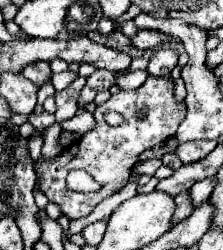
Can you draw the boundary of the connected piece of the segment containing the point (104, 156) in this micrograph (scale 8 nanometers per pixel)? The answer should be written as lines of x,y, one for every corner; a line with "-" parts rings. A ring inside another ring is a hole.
148,76
140,88
120,90
117,94
112,95
106,104
98,106
94,112
96,128
92,132
88,132
78,142
74,142
72,146
62,150
62,154
58,154
54,160
42,160
42,158
38,160
36,174
40,176
40,190
48,196
48,200
56,202
62,208
62,212
70,220
74,220
74,218
88,216
100,200
118,192
122,188
124,180
128,180
132,166
138,162
138,156
142,152
154,148
156,144
172,138
176,134
180,120
184,120
184,116
186,116
184,102
176,102
176,100
172,102
170,94
174,94
174,80
172,78
-
111,110
116,110
126,118
126,122
122,126
114,128
104,122
104,112
-
142,110
144,110
144,116
138,116
-
108,154
118,154
118,156
114,156
114,160
108,160
-
74,168
86,170
100,184
100,190
90,192
90,194
68,190
66,176

